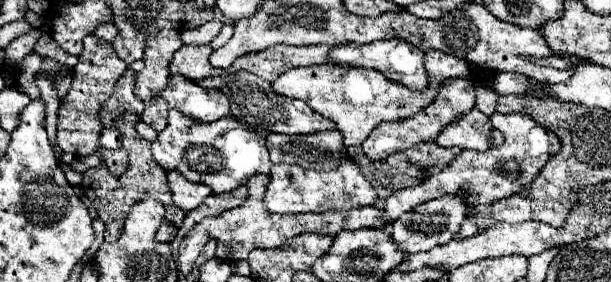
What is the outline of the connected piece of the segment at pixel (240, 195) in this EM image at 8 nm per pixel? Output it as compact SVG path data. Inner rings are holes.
M242 185L240 189L234 189L232 193L222 193L222 195L210 195L208 199L204 199L204 203L196 209L192 209L192 213L186 213L182 227L178 229L178 239L184 237L184 233L188 233L188 229L196 223L200 223L204 217L214 217L220 215L228 209L234 209L238 205L242 205L246 201L248 189L246 185Z

